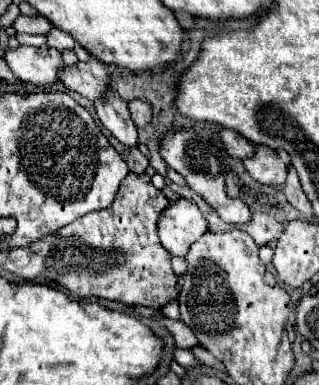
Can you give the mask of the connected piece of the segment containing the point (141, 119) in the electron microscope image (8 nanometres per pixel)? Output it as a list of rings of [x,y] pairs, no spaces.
[[[131,100],[129,102],[129,112],[131,112],[131,120],[135,122],[137,128],[145,126],[151,120],[151,106],[147,106],[147,102]]]

